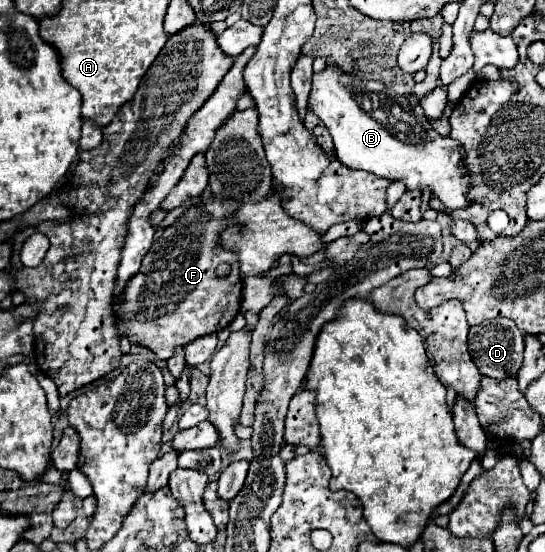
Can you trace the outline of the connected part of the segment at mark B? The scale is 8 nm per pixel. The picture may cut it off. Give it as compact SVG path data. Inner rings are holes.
M326 66L324 72L314 74L310 110L330 130L336 158L344 166L388 178L390 182L404 182L406 190L430 190L448 210L472 206L468 200L472 178L466 174L464 146L450 136L434 132L426 116L414 114L408 98L390 94L382 82L360 80L340 72L336 66Z

